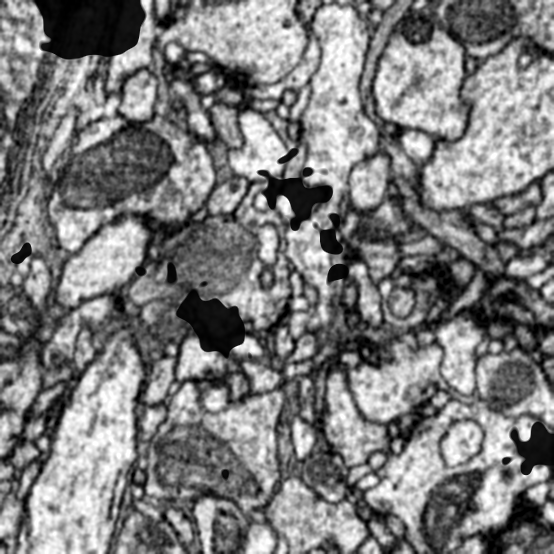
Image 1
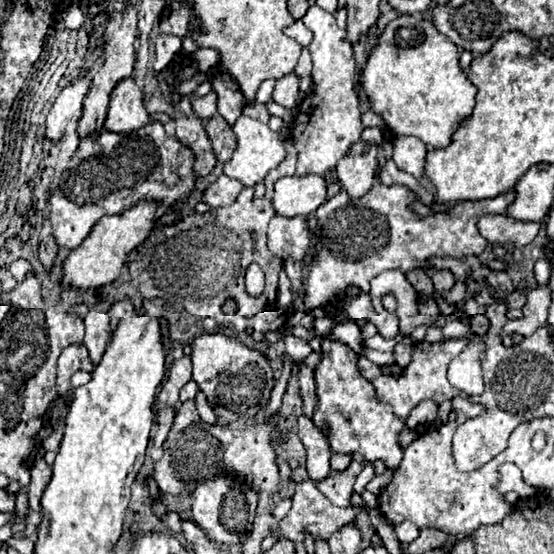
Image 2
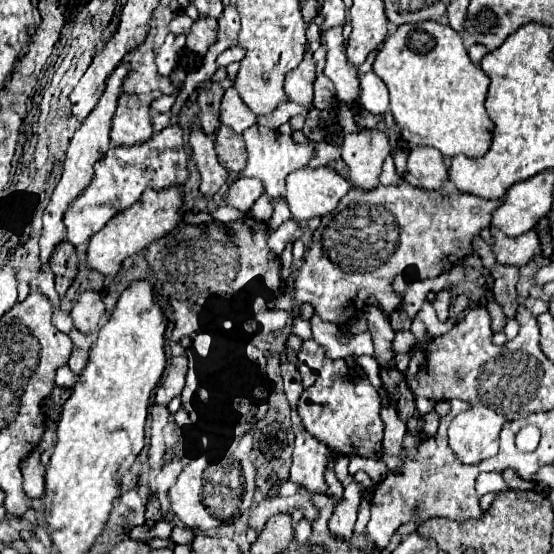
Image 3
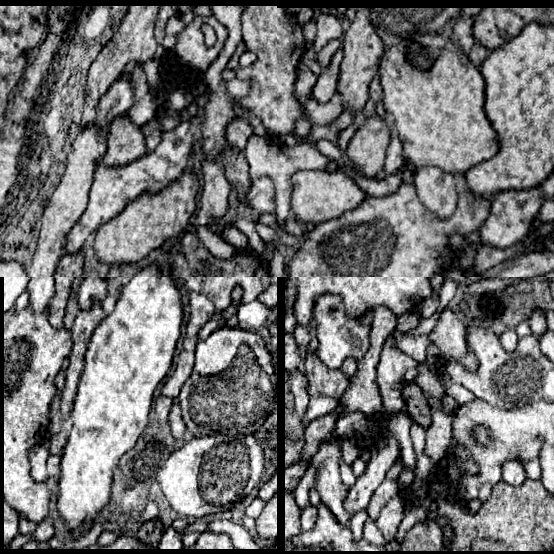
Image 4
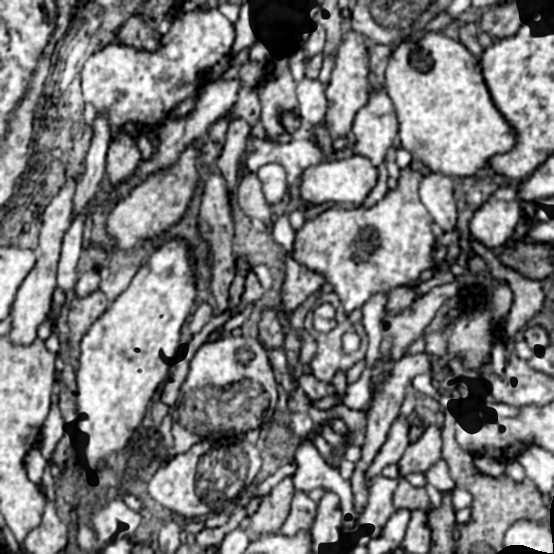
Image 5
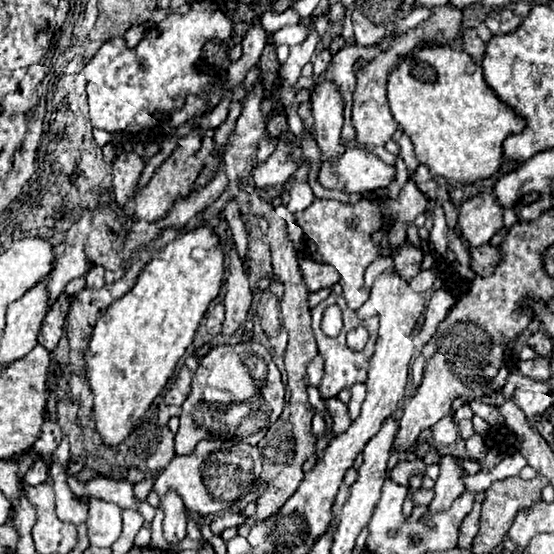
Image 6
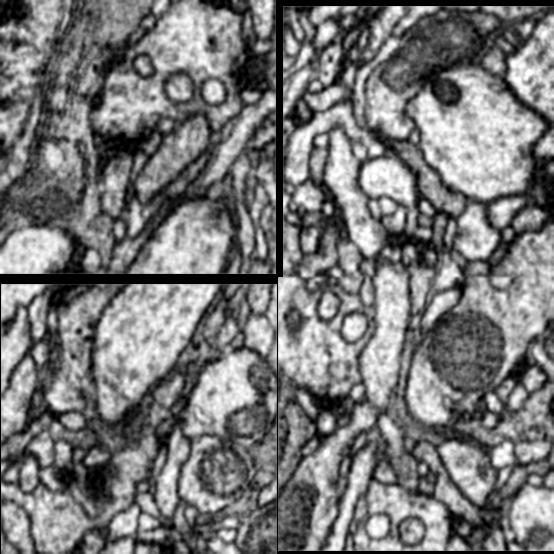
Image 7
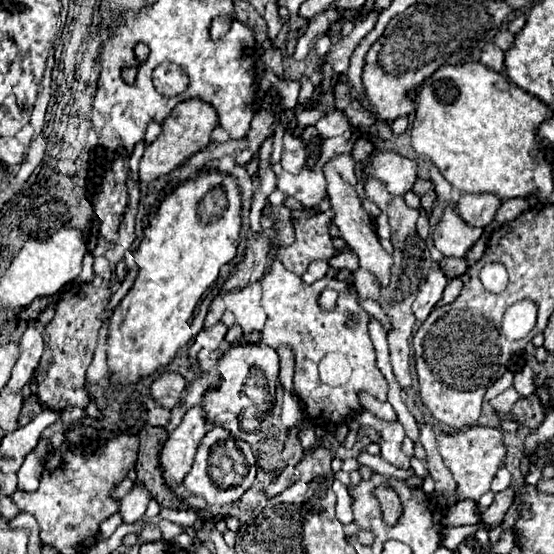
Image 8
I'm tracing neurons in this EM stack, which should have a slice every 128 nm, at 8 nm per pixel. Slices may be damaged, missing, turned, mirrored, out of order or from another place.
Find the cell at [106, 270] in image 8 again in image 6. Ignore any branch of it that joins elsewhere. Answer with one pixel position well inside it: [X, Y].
[95, 280]

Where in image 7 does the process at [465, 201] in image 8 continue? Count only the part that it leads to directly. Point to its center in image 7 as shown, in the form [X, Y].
[502, 212]

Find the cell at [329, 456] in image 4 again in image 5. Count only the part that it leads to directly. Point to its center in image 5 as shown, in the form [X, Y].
[326, 537]

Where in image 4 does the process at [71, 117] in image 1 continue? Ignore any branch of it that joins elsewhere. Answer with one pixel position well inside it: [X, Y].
[133, 43]

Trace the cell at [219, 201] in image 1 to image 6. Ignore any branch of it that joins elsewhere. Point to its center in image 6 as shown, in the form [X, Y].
[275, 170]

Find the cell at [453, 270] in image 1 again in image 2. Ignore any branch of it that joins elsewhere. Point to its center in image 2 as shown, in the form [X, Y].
[443, 280]

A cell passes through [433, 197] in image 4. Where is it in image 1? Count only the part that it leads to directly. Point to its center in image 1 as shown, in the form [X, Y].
[418, 146]

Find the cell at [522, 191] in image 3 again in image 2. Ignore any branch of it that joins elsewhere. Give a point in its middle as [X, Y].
[536, 190]

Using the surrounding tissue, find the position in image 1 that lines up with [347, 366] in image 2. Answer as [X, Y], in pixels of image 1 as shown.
[337, 365]

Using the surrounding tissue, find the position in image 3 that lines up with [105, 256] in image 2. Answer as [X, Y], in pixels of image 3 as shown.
[115, 257]

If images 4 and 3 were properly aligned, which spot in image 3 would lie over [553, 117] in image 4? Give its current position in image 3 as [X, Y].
[553, 110]

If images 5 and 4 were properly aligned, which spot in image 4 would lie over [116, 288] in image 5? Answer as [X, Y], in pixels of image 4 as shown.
[119, 282]

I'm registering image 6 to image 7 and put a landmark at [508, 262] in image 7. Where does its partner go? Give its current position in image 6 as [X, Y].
[497, 253]

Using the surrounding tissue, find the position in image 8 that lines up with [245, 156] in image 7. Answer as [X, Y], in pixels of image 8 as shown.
[243, 154]

